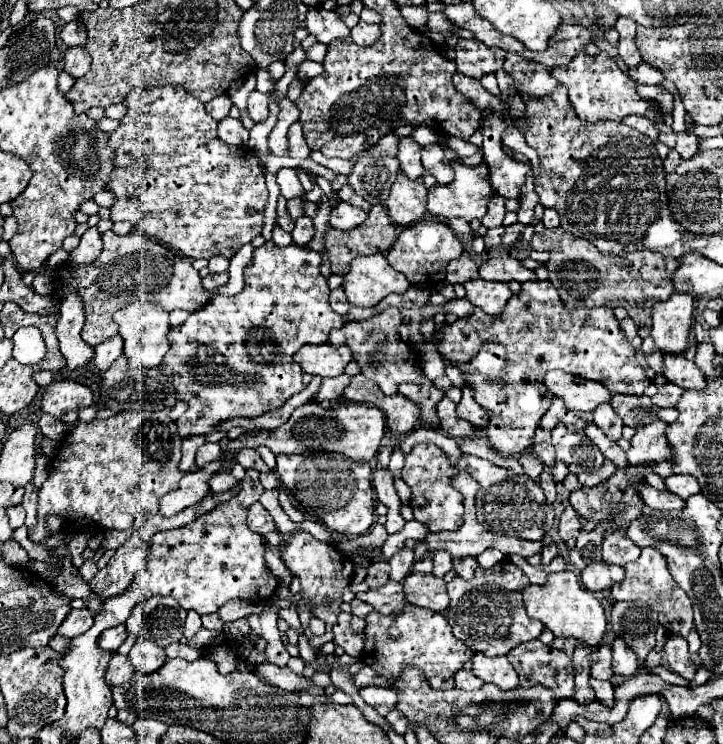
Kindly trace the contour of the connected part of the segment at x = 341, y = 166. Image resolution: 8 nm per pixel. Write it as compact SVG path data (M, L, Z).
M312 151L310 157L318 164L331 169L334 173L342 173L342 175L346 175L346 173L350 173L352 169L350 167L354 167L354 163L356 161L360 161L360 157L358 159L352 159L352 161L344 161L344 159L340 158L327 158L321 154L320 151Z

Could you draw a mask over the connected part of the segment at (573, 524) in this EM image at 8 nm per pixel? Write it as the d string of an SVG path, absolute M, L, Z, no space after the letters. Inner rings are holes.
M568 505L568 507L564 509L564 513L562 513L562 517L560 517L560 529L558 529L560 539L564 541L564 545L566 545L568 549L574 549L578 531L580 531L580 519L578 519L576 511Z

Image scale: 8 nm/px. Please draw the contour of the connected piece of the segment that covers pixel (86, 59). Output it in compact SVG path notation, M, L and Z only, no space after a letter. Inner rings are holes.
M68 47L64 53L64 71L72 77L82 77L86 71L90 71L90 55L84 47Z

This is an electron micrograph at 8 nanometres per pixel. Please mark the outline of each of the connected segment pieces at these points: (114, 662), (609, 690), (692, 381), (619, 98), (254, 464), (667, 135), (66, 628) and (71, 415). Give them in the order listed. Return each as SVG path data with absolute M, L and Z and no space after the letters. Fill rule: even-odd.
M114 653L114 657L110 659L110 667L108 667L108 673L106 673L106 679L112 687L120 685L120 683L126 683L130 681L134 675L134 667L130 665L130 659L128 655L122 655L122 653Z
M592 679L590 681L592 689L596 691L596 699L602 701L602 705L610 707L610 703L614 701L614 687L610 681L598 681L598 679Z
M664 355L662 375L666 381L682 389L706 389L706 377L696 367L694 361L688 361L684 355Z
M600 51L598 55L580 53L568 63L568 67L552 67L550 73L554 73L554 77L566 85L570 103L574 105L574 111L582 121L622 121L628 115L644 115L652 123L664 121L662 107L654 105L652 99L640 97L634 87L634 81L618 67L618 63L606 51Z
M242 449L238 455L236 455L236 461L244 467L244 469L256 469L256 471L262 471L262 473L268 473L270 467L260 459L258 451L254 449Z
M662 123L662 143L666 143L670 149L676 149L682 159L692 159L700 151L700 137L692 133L676 133L666 123Z
M72 609L70 615L64 619L64 623L58 627L58 635L62 637L78 637L84 631L88 631L94 623L94 615L90 609Z
M58 381L44 389L42 411L54 415L58 421L76 423L78 411L92 405L92 391L76 381Z

